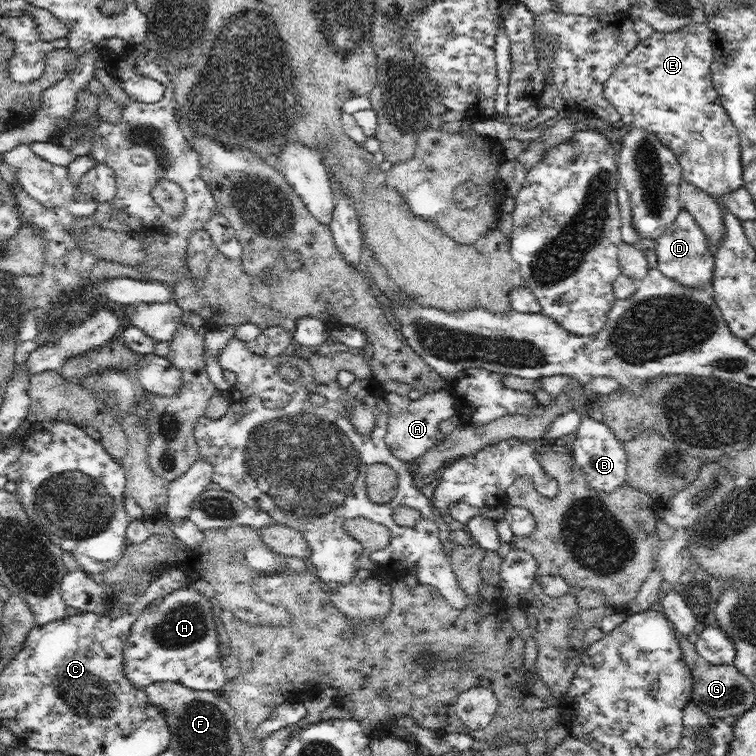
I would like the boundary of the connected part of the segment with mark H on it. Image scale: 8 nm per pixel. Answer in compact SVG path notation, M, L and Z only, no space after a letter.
M192 584L178 588L170 592L168 596L154 600L150 606L139 614L137 622L132 626L123 651L124 675L136 689L146 690L156 682L171 681L184 687L200 691L218 691L227 684L224 670L222 669L223 658L220 657L219 635L213 617L211 600L200 594Z

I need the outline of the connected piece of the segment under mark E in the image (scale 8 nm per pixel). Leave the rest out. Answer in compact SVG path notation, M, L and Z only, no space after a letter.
M692 23L668 34L653 34L647 40L641 39L636 48L616 66L604 84L604 97L620 113L624 125L658 136L664 146L672 150L680 164L683 180L718 200L743 187L743 167L738 130L712 84L714 56L711 32L704 23Z

